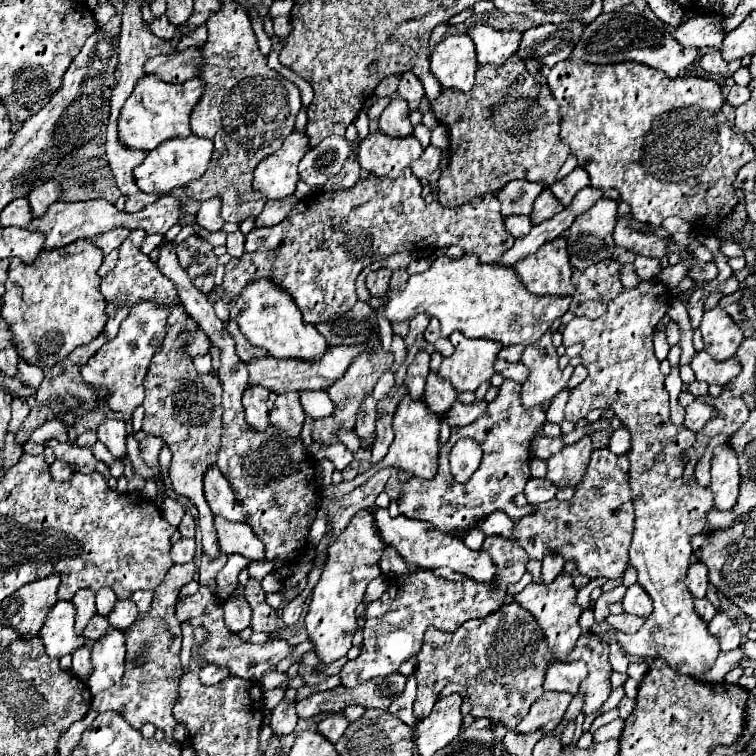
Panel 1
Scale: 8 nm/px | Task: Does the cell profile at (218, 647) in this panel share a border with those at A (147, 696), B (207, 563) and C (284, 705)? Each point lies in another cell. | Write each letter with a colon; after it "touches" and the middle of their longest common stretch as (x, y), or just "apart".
A: touches (175, 610)
B: touches (206, 586)
C: apart

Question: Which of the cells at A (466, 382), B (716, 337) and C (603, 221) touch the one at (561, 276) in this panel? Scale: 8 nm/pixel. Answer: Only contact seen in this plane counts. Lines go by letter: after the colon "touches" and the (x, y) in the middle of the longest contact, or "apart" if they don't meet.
A: apart
B: apart
C: touches (568, 253)

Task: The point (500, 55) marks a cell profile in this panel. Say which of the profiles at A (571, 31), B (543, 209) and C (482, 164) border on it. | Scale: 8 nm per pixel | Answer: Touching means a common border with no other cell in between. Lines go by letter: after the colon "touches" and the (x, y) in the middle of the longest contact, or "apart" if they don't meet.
A: touches (519, 44)
B: apart
C: touches (496, 63)

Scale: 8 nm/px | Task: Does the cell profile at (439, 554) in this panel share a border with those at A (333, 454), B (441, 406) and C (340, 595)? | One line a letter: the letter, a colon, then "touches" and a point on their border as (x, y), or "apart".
A: apart
B: apart
C: touches (378, 530)

